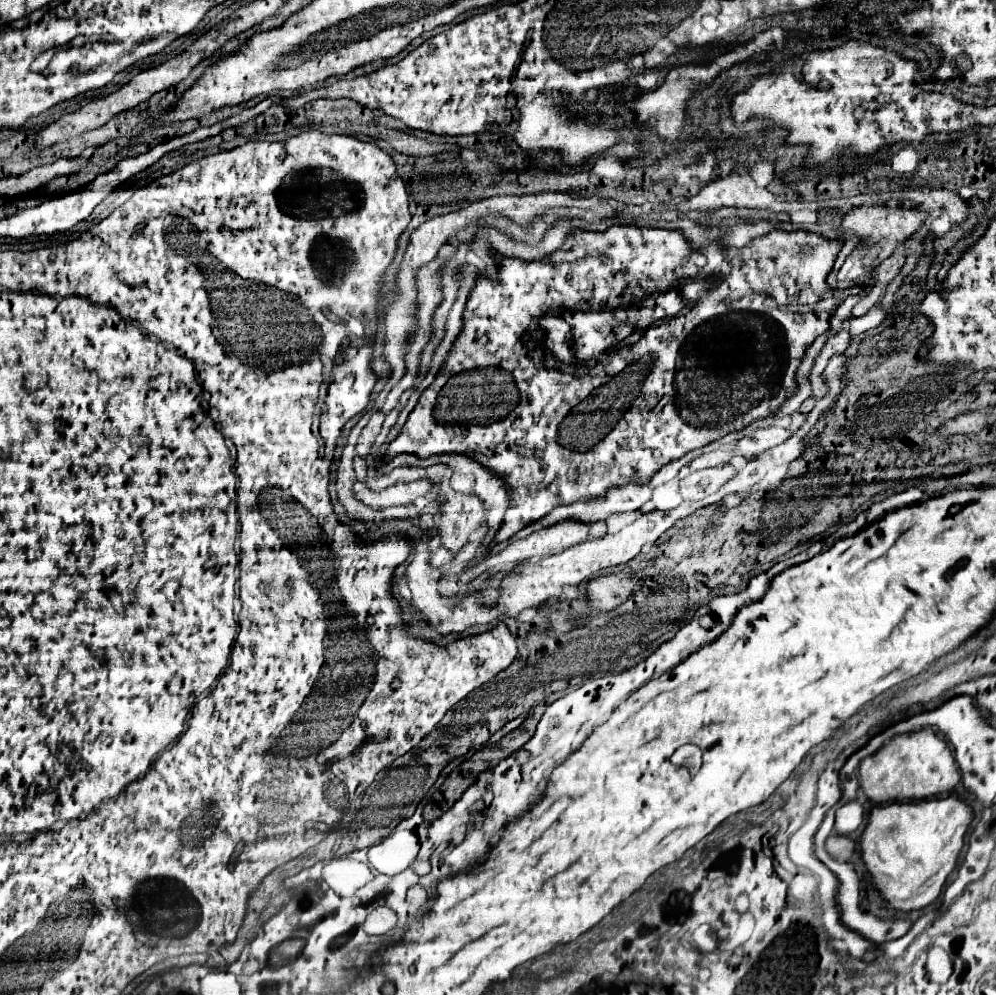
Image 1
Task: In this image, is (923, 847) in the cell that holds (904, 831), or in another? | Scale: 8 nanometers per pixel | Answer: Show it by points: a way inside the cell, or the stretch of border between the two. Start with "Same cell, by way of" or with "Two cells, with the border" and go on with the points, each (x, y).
Same cell, by way of (914, 839)

